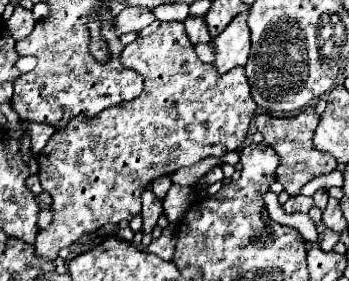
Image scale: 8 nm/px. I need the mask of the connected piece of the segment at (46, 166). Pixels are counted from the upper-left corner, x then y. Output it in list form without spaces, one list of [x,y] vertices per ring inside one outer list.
[[[165,21],[153,35],[133,41],[123,49],[121,63],[143,75],[143,93],[133,101],[101,111],[93,119],[75,117],[65,129],[55,131],[43,153],[37,155],[39,179],[53,199],[55,217],[53,223],[39,231],[35,239],[35,253],[39,257],[57,259],[59,251],[73,245],[81,235],[95,233],[103,225],[131,221],[141,213],[141,193],[147,183],[163,175],[171,175],[179,167],[191,167],[205,157],[223,157],[225,153],[235,151],[249,133],[257,105],[251,99],[245,69],[235,67],[227,75],[219,77],[213,65],[199,61],[193,53],[183,23]]]

